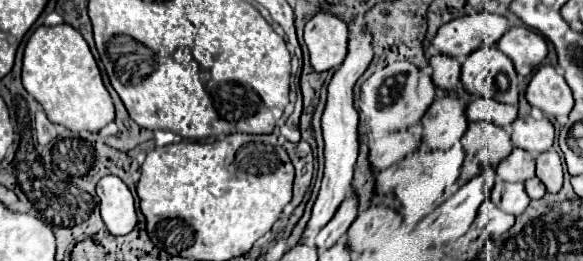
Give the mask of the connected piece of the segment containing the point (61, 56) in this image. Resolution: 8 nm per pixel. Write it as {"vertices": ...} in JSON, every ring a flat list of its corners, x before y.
{"vertices":[[69,24,39,26,29,36,23,54,21,80,53,124,61,124,75,132,97,132,115,118,113,100,103,86,97,62,85,38]]}

